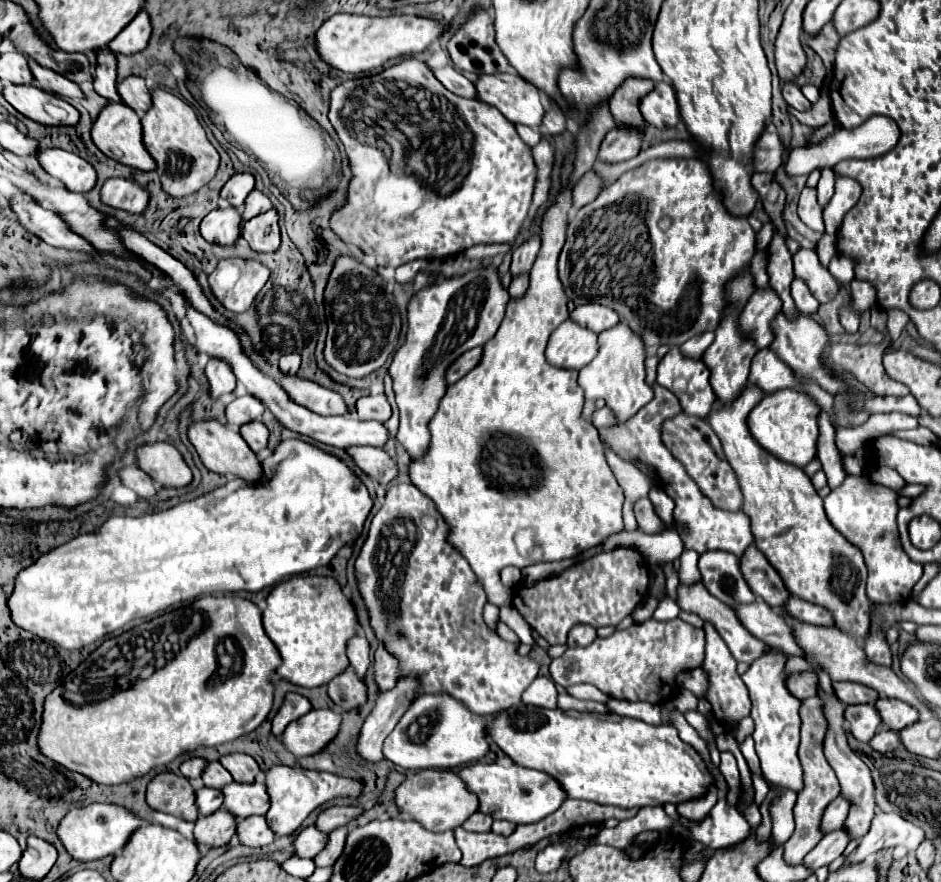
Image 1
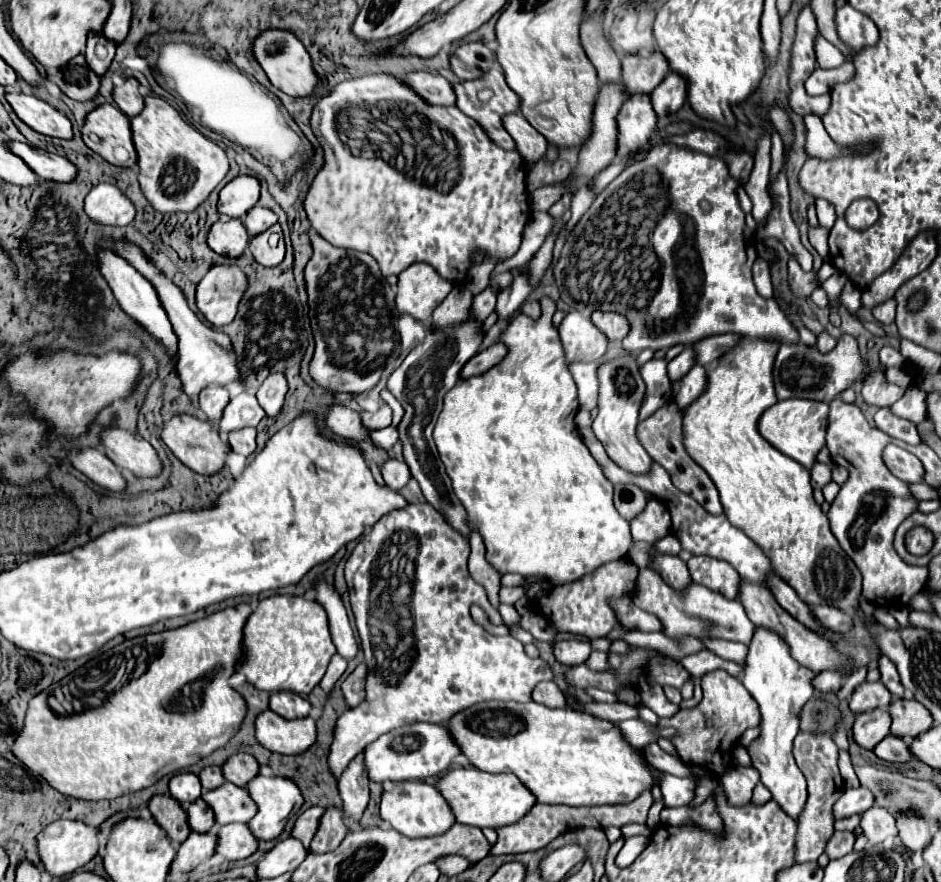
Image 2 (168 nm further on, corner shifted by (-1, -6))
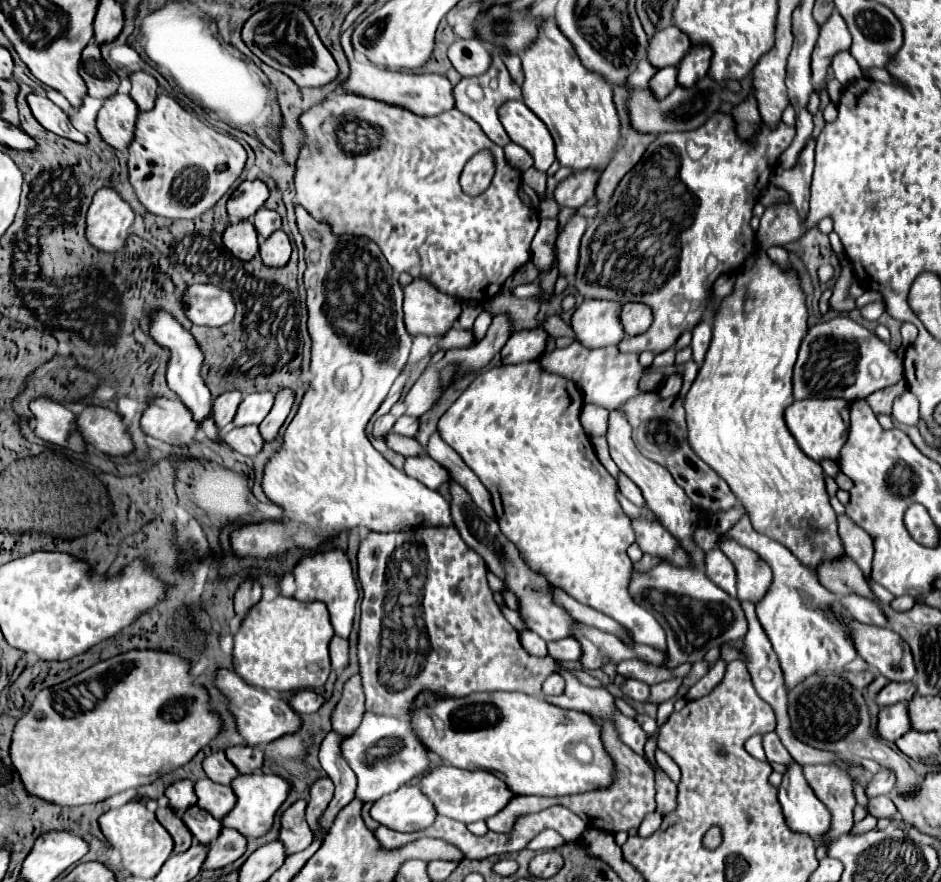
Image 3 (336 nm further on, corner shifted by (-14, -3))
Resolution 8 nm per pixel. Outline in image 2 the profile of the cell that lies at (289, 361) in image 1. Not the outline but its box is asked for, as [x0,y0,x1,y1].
[257,374,287,418]

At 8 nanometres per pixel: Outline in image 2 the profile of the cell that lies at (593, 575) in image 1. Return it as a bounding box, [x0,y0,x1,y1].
[537,560,637,640]

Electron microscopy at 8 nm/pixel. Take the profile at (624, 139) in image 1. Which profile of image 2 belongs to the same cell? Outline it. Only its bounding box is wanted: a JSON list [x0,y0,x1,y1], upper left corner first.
[619,94,657,156]

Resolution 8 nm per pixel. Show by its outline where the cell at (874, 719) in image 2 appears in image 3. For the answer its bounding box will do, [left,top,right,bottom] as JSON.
[876,703,910,743]

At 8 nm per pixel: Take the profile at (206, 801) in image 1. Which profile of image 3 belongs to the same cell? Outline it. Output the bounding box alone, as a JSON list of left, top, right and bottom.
[182,805,222,843]

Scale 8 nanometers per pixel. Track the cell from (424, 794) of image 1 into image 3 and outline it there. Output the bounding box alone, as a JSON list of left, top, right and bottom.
[370,785,436,831]

